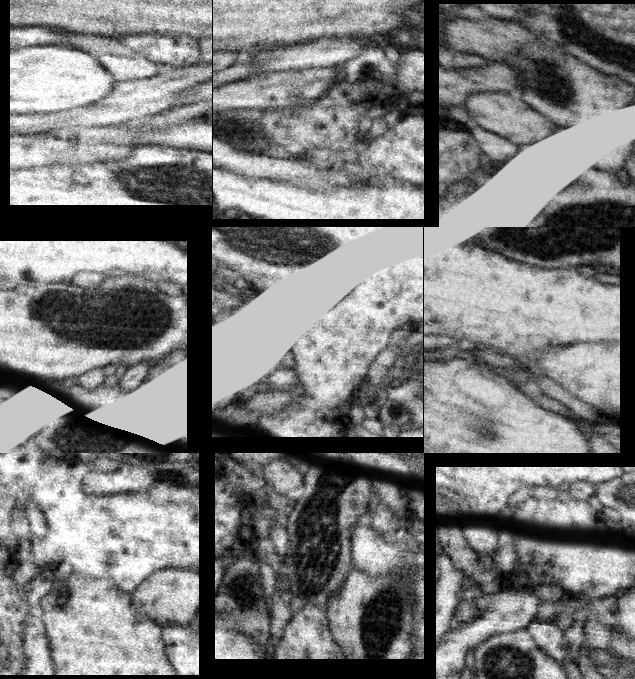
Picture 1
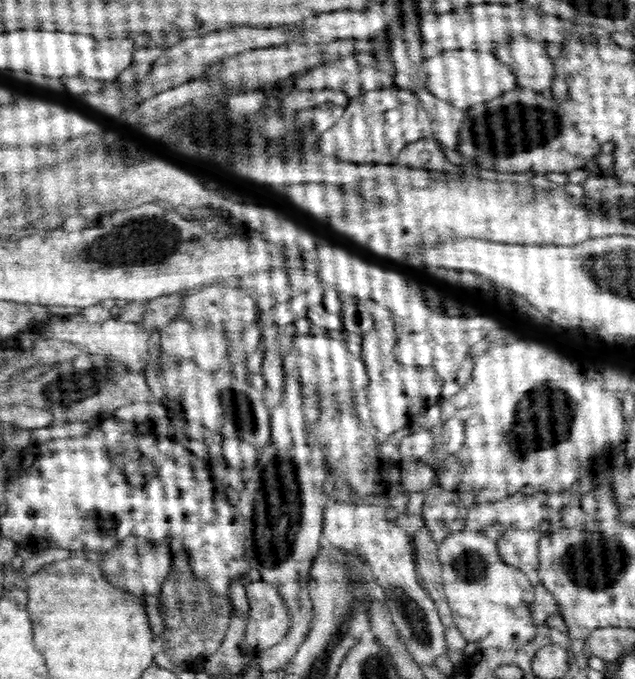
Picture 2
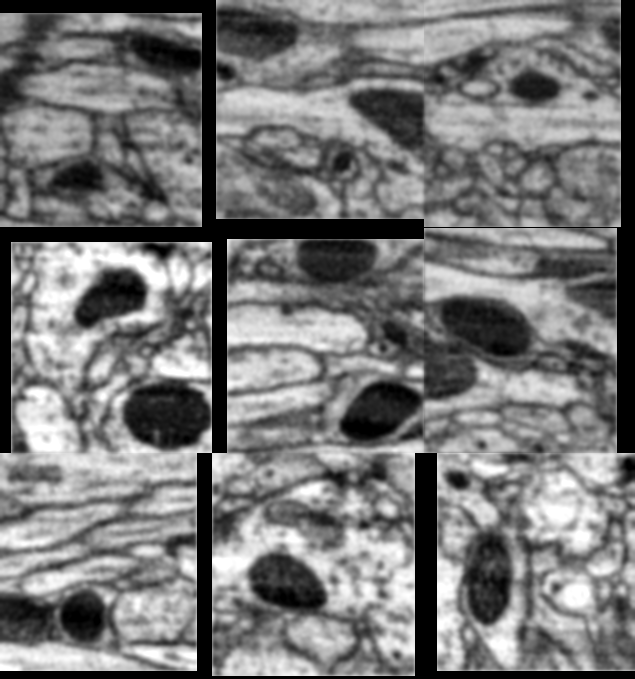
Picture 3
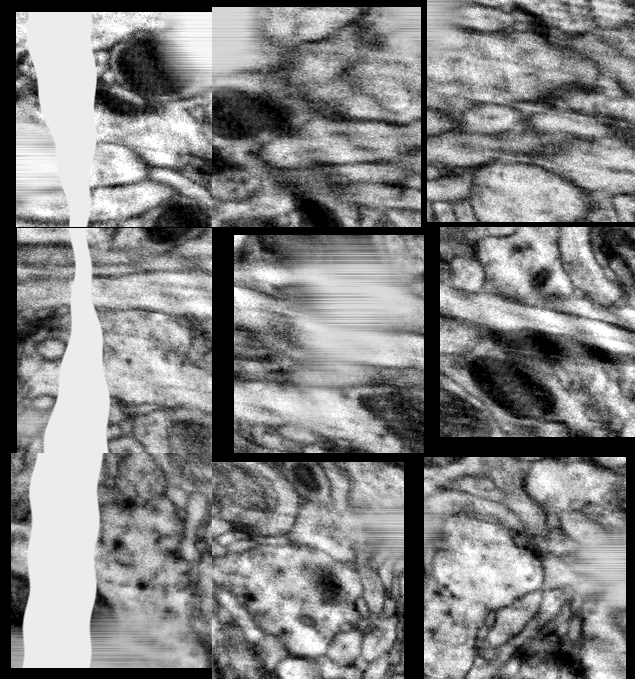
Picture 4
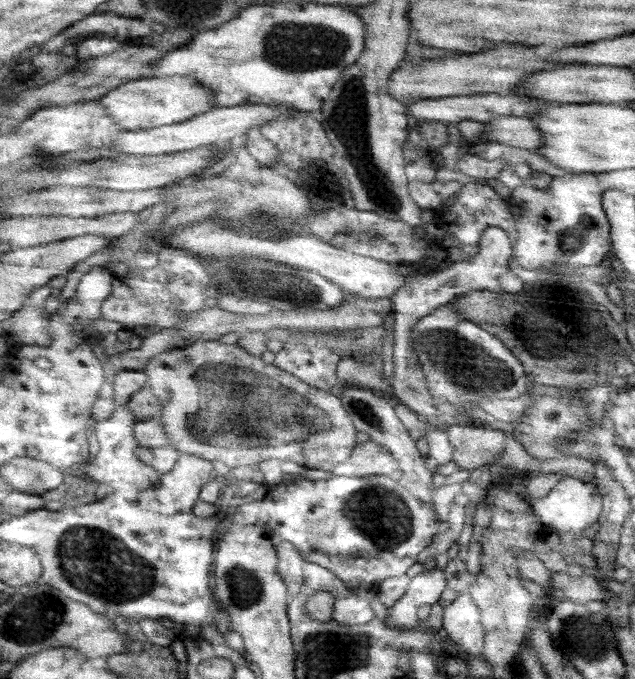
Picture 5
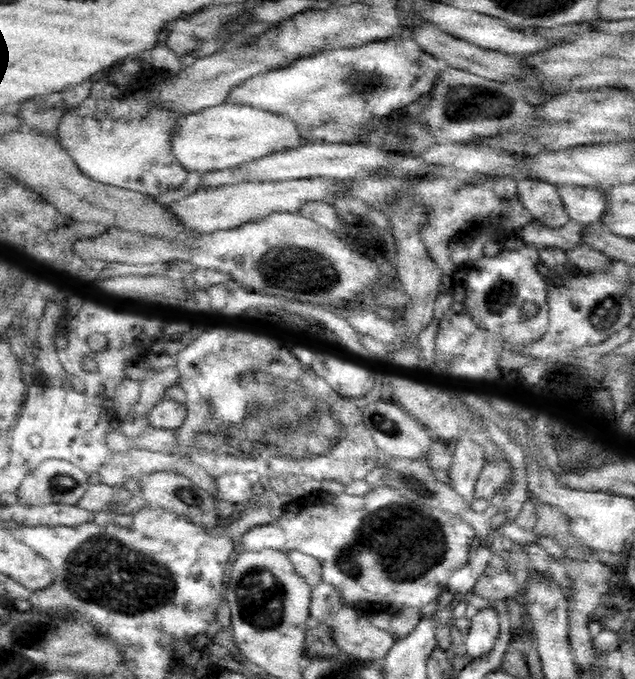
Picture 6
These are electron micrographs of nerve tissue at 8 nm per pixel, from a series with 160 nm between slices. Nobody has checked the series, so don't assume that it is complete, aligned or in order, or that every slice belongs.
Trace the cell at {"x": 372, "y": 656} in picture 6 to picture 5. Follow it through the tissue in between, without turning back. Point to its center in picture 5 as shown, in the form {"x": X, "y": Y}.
{"x": 349, "y": 610}

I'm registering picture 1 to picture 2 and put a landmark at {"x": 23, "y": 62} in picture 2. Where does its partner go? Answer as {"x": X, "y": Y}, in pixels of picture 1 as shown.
{"x": 95, "y": 48}

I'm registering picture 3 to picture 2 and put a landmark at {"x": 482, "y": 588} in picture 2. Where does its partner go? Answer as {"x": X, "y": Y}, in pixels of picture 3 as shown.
{"x": 61, "y": 442}

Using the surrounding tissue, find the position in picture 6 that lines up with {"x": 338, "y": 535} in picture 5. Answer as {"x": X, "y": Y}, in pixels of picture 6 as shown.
{"x": 366, "y": 556}

